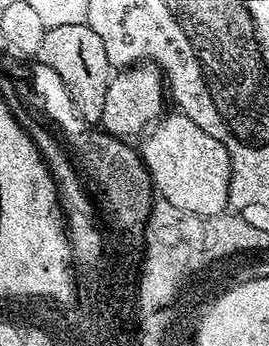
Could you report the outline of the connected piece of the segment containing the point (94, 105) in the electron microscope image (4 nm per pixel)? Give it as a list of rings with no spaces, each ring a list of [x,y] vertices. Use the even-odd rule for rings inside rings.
[[[87,23],[48,28],[44,42],[40,42],[36,60],[44,66],[50,66],[60,76],[80,114],[90,125],[97,125],[104,114],[104,98],[112,83],[108,50],[104,50],[100,34],[96,34],[96,30],[92,30]]]

